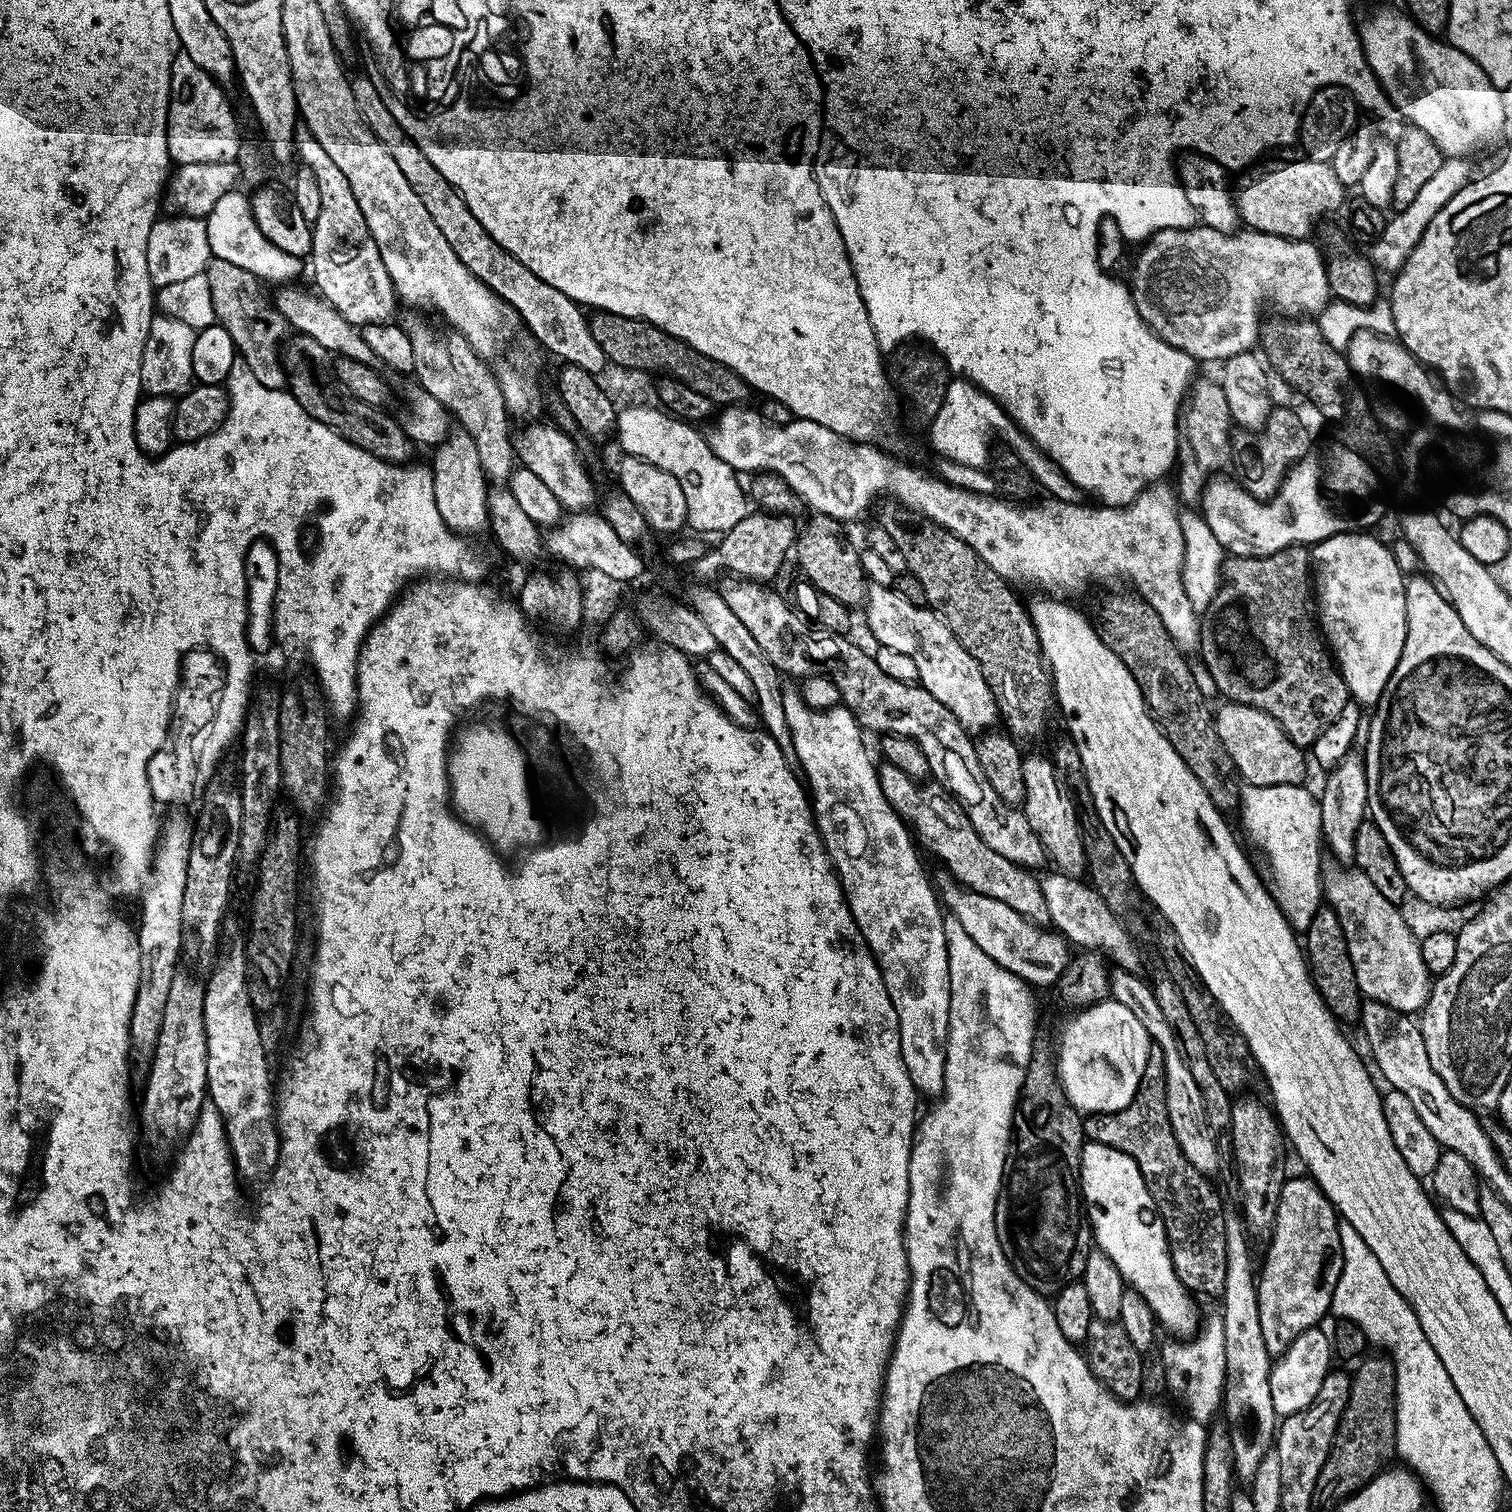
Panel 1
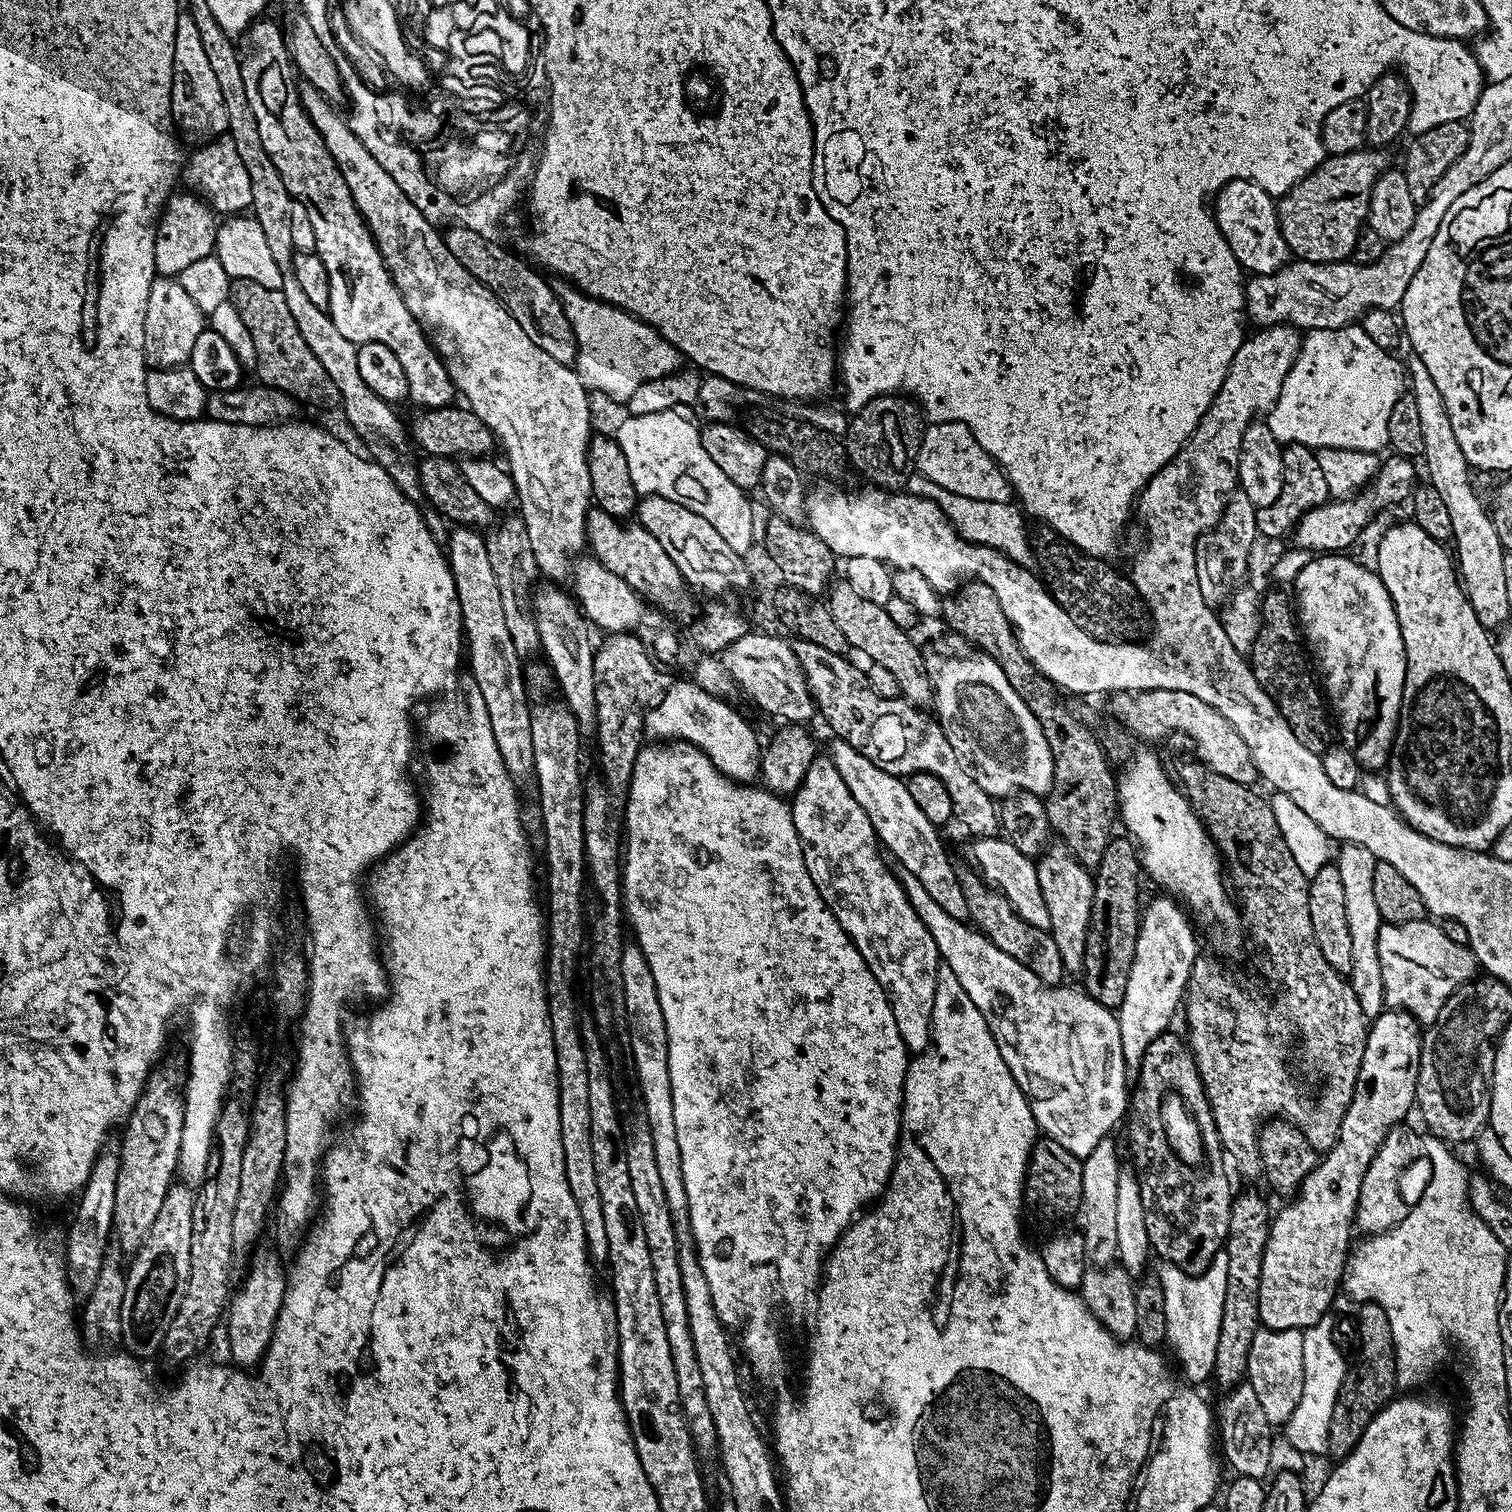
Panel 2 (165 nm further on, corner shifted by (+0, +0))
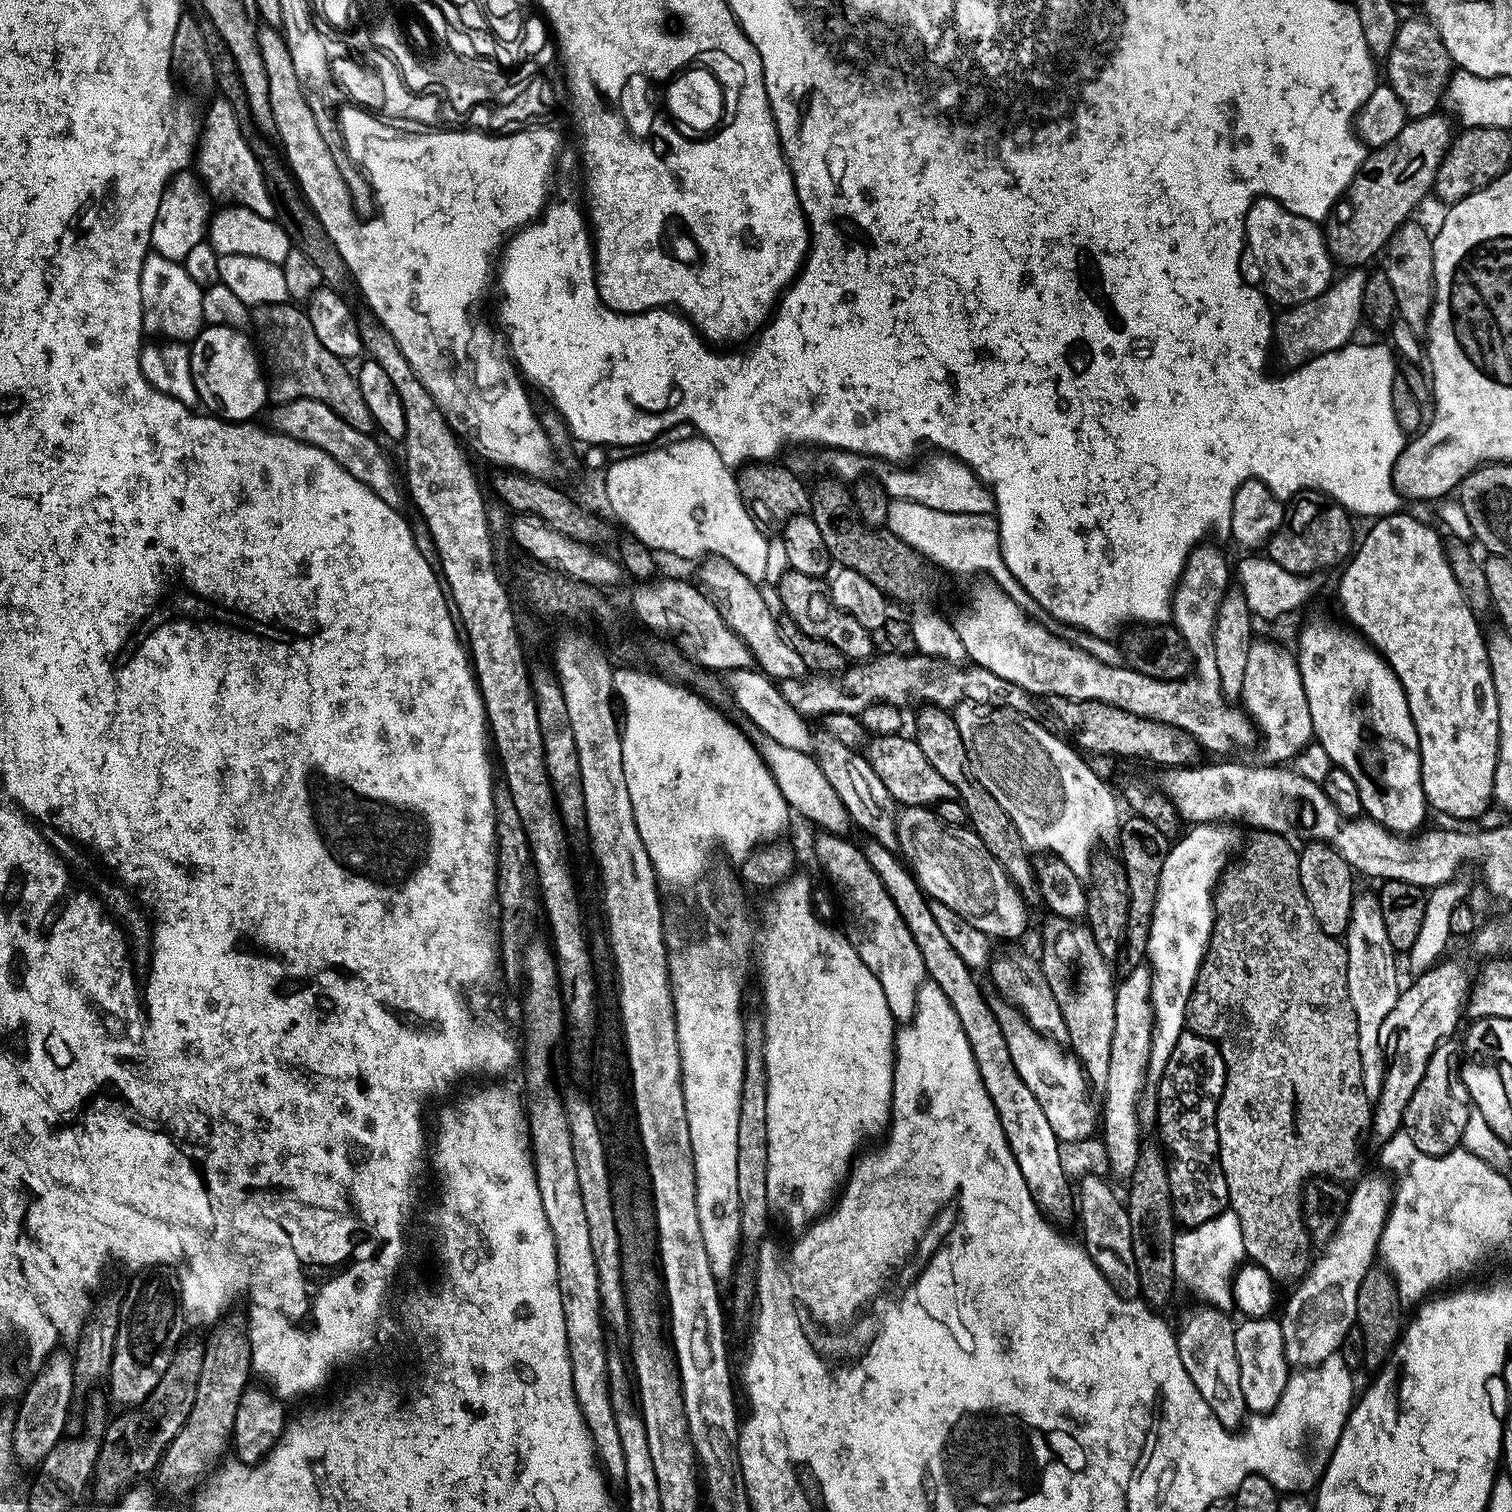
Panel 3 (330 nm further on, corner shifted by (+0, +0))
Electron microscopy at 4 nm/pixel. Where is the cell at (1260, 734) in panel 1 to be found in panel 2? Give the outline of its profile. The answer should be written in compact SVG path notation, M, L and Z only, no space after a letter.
M1142 690L1141 692L1113 692L1110 700L1112 700L1112 712L1116 715L1117 722L1122 727L1129 728L1138 739L1145 740L1148 743L1145 745L1156 746L1152 744L1160 744L1171 736L1181 736L1182 739L1192 743L1192 748L1196 751L1193 752L1195 759L1205 764L1210 770L1214 770L1214 774L1222 774L1239 784L1252 786L1257 783L1258 773L1254 766L1254 758L1246 742L1242 742L1234 726L1230 726L1230 722L1226 722L1226 718L1222 718L1218 710L1214 710L1214 706L1206 706L1202 698L1194 694L1186 694L1186 690Z

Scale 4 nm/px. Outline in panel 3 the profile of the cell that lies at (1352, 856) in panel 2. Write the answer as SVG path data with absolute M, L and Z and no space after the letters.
M1368 892L1353 895L1352 917L1346 933L1348 949L1348 993L1350 1006L1358 1026L1358 1054L1362 1062L1362 1082L1360 1083L1369 1101L1380 1097L1384 1081L1384 1046L1380 1042L1382 1022L1386 1014L1394 1010L1402 991L1402 984L1396 981L1396 960L1390 938L1386 938L1386 926L1382 922L1380 897Z

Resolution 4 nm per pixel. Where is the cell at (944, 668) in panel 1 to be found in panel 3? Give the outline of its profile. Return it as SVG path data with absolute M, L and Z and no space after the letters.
M961 702L954 708L954 717L966 754L970 754L970 766L974 766L974 774L978 774L978 782L982 782L982 786L994 794L994 802L1006 810L1009 822L1018 830L1025 845L1032 850L1045 848L1048 854L1064 862L1078 877L1087 877L1094 863L1092 851L1103 840L1111 836L1113 839L1122 823L1121 805L1117 793L1116 796L1112 793L1109 781L1099 776L1067 739L1059 740L1050 729L1031 720L1029 713L981 710L974 703Z

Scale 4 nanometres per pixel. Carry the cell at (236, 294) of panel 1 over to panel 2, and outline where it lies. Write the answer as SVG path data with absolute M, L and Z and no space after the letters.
M241 280L232 289L231 303L236 305L242 322L246 322L246 330L254 338L256 351L255 375L260 375L259 383L265 388L277 388L290 394L297 402L304 400L316 408L328 408L340 404L338 387L334 386L325 367L302 338L290 309L286 306L286 298L280 289L260 286L254 281Z

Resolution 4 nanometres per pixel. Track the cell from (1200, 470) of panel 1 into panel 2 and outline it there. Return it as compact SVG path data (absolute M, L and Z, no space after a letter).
M1237 490L1228 497L1228 505L1216 526L1203 532L1197 539L1198 584L1202 590L1202 598L1206 598L1213 610L1228 603L1237 591L1236 583L1248 572L1248 563L1252 560L1252 547L1255 546L1256 540L1258 541L1256 510L1257 507L1251 504L1246 494Z

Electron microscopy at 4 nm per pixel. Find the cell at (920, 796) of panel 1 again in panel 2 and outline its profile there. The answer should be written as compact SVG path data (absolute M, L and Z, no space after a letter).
M961 867L958 875L960 885L964 888L964 897L971 921L988 935L990 942L994 942L998 950L1006 950L1010 958L1018 958L1018 962L1034 970L1034 974L1038 974L1038 978L1042 978L1044 984L1059 985L1063 981L1060 979L1065 979L1066 973L1051 932L1046 928L1035 928L1027 924L999 890L990 890L989 885L971 867L969 868Z

